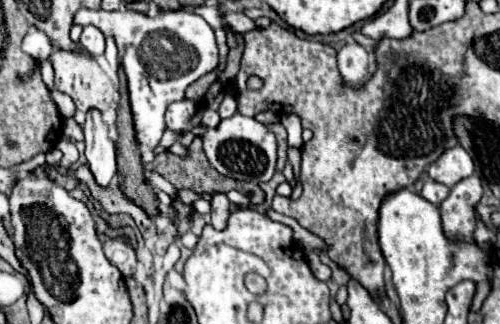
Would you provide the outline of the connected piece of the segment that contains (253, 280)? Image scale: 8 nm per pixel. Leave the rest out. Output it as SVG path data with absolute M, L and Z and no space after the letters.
M248 274L245 277L245 285L248 290L257 290L261 292L263 292L262 290L266 291L267 288L266 281L258 274Z

